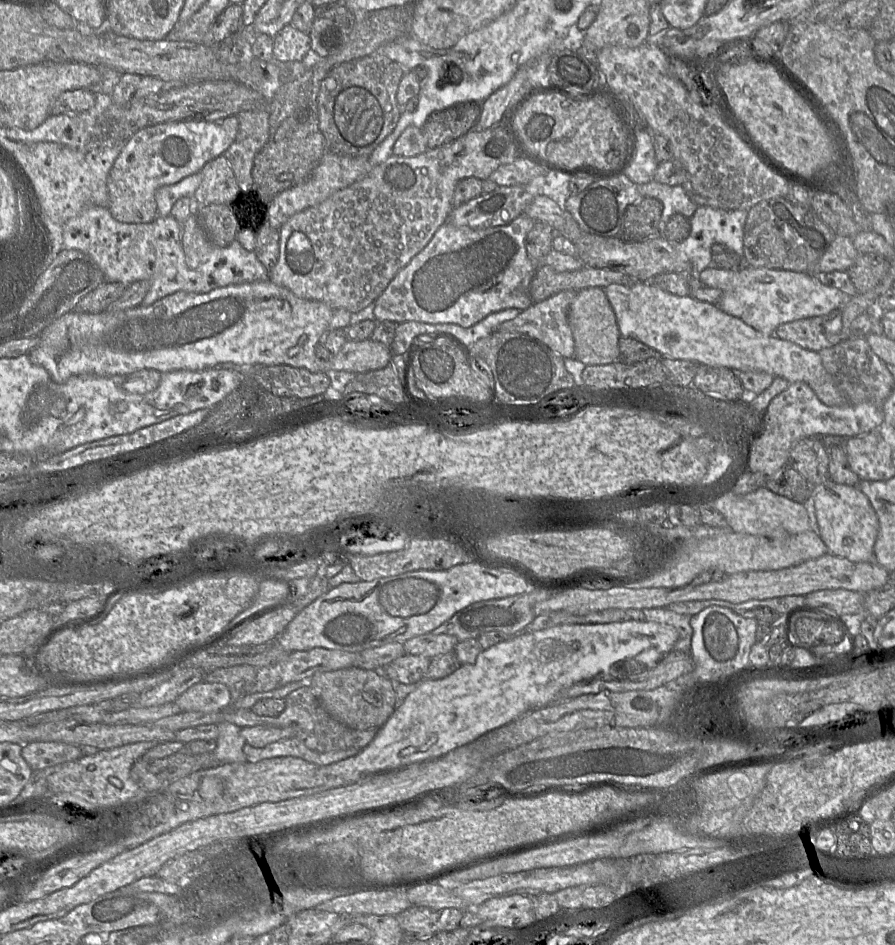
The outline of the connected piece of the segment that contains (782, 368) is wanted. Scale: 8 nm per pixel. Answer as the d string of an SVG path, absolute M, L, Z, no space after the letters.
M636 281L629 286L611 284L603 289L614 310L620 335L641 341L655 349L659 356L726 367L735 372L765 372L774 377L782 377L790 383L805 382L825 405L848 405L848 398L824 368L821 357L816 351L804 349L795 343L778 338L775 334L763 335L741 319L725 313L716 304L699 301L691 295L677 296L644 281Z

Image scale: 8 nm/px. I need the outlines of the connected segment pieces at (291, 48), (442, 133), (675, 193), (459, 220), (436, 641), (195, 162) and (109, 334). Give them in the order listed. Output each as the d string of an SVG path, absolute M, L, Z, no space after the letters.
M291 24L284 26L273 39L273 56L279 62L301 61L309 53L310 48L309 34Z
M472 101L432 113L422 127L427 148L443 146L475 129L480 113L481 103Z
M651 180L646 184L637 185L637 190L637 201L644 197L652 197L662 203L661 225L665 225L674 214L682 214L690 219L698 207L682 185L670 186Z
M540 175L527 184L498 186L497 189L489 194L481 194L467 203L453 208L449 214L448 221L455 226L469 227L472 229L487 229L506 225L520 216L534 197L541 194L541 189L545 181L546 175Z
M431 632L418 635L403 643L405 654L422 655L428 658L453 651L457 637L448 634L434 635Z
M235 115L215 116L216 120L192 118L143 128L124 145L108 178L108 209L113 218L125 223L149 223L158 217L155 192L202 170L207 162L224 155L239 128Z
M270 280L228 285L213 289L208 293L178 291L156 301L147 307L140 305L138 307L116 313L104 311L97 314L90 314L71 311L55 320L42 331L42 333L39 335L39 343L29 353L29 357L34 364L45 368L56 383L65 383L72 376L78 375L96 375L101 377L125 376L141 369L154 369L160 373L177 370L201 371L227 362L231 362L236 365L249 366L289 365L295 368L305 368L310 372L327 372L328 370L338 370L351 371L354 373L381 369L390 362L393 355L391 348L379 341L373 341L370 338L361 341L346 341L341 350L336 355L332 355L329 360L319 359L315 355L315 347L325 337L332 315L333 309L330 308L326 303L299 298L287 288L278 286Z

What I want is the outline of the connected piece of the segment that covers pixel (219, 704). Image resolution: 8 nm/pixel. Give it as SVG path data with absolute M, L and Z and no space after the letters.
M201 681L188 688L174 702L182 711L217 712L230 708L232 697L226 685Z

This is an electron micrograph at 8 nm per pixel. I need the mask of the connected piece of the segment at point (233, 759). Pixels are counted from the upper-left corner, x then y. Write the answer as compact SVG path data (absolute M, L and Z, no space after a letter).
M221 722L219 726L219 735L217 737L217 746L214 754L221 763L240 763L247 761L243 752L245 739L241 734L241 727L231 722Z

